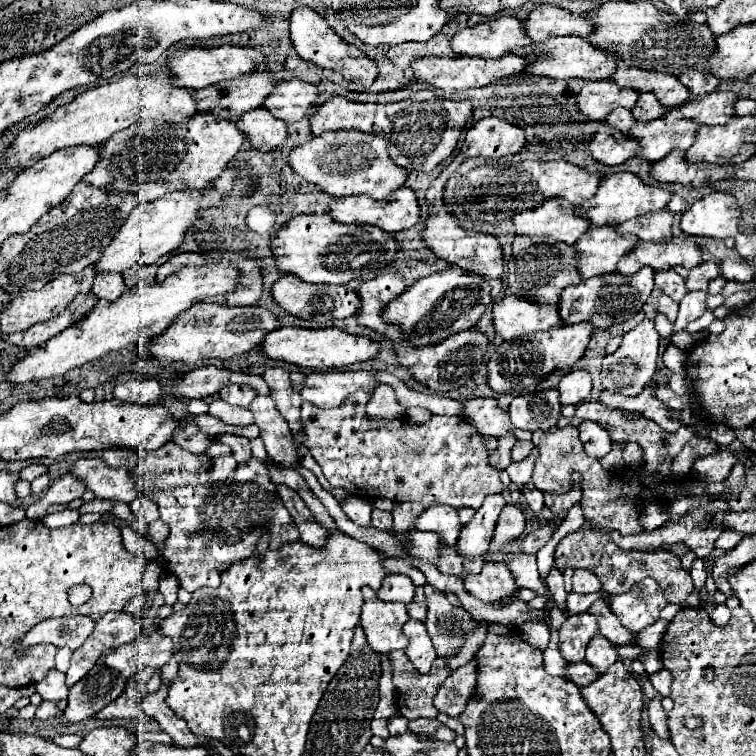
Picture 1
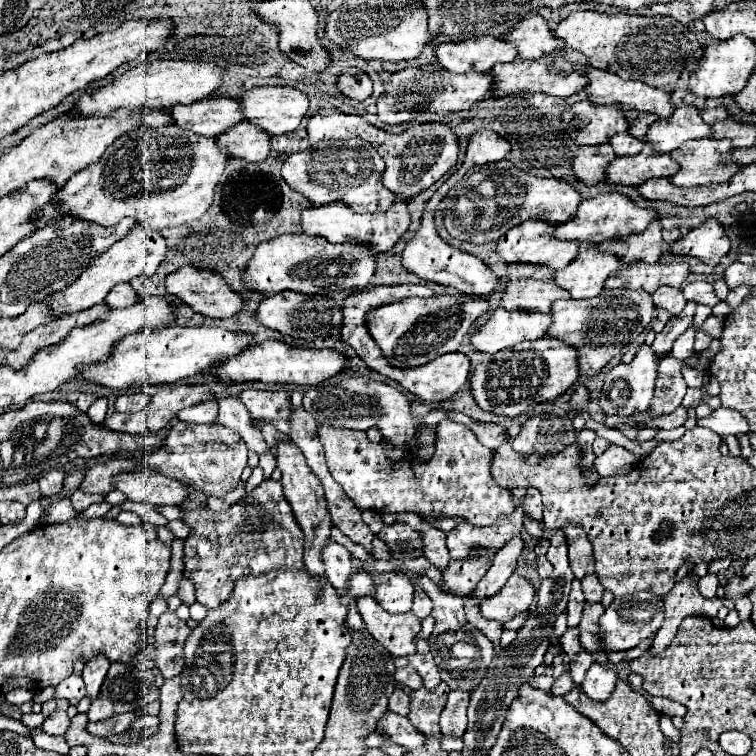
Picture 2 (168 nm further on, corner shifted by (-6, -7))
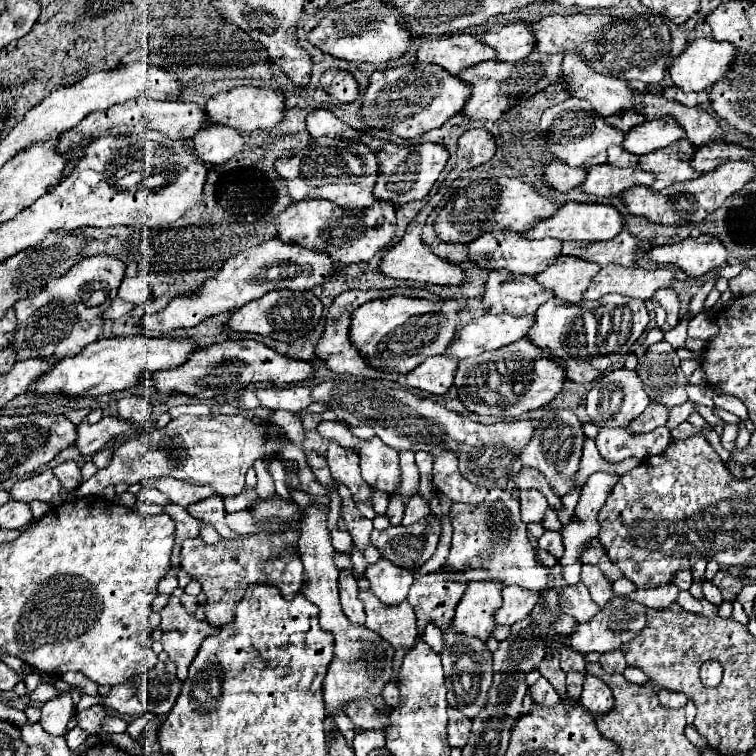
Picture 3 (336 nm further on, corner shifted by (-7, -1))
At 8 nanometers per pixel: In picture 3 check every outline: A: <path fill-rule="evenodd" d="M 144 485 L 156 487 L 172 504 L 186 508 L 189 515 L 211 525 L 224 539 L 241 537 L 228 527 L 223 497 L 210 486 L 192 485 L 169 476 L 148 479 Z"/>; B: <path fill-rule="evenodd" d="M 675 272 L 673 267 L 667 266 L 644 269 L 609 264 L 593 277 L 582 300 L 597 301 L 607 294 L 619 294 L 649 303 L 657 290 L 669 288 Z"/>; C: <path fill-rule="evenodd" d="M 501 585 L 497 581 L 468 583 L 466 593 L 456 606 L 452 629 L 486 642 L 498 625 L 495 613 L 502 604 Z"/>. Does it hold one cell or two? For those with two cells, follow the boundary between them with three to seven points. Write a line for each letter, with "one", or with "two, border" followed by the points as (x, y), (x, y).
A: two, border (215, 494), (194, 502), (186, 508)
B: one
C: one

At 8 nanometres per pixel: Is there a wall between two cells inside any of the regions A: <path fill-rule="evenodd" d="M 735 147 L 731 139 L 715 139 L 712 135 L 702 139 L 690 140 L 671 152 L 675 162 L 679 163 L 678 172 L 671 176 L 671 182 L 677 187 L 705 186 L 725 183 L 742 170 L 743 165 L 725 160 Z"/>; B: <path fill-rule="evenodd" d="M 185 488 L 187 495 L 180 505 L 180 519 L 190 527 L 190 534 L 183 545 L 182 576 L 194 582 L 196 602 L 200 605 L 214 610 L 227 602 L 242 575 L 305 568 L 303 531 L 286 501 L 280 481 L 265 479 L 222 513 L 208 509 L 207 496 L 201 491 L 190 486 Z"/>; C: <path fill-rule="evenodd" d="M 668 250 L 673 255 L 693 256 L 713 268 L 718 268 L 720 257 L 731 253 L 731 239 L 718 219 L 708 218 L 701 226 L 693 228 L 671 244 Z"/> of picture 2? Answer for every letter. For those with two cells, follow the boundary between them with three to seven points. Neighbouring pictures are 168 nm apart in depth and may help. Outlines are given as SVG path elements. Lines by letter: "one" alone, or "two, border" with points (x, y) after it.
A: one
B: one
C: one

